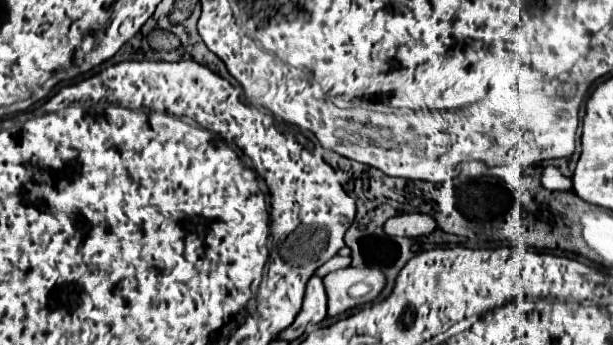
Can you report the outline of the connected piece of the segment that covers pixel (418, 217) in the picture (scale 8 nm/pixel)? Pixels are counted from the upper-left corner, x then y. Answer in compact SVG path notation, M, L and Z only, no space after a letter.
M399 214L385 222L387 236L423 236L435 228L435 220L427 214Z

